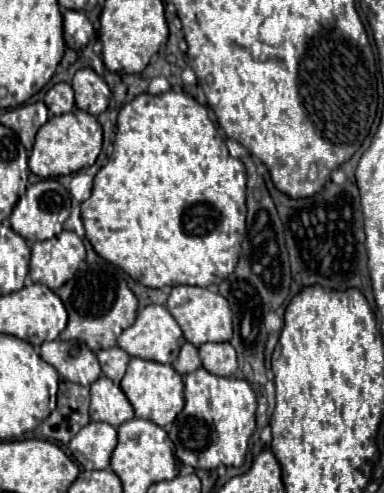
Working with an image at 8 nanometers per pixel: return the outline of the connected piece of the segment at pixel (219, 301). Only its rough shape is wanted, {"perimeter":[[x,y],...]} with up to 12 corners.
{"perimeter":[[176,285],[166,301],[194,347],[230,341],[232,310],[220,293]]}

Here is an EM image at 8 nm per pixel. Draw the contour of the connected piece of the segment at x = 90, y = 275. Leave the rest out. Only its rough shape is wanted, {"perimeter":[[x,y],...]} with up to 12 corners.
{"perimeter":[[102,263],[58,291],[68,311],[62,341],[92,351],[116,345],[138,301]]}

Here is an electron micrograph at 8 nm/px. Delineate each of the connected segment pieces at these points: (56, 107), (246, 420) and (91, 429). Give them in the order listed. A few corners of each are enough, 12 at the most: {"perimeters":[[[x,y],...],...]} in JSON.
{"perimeters":[[[68,83],[46,91],[44,103],[54,115],[74,107],[74,91]],[[200,367],[166,427],[180,463],[244,465],[256,395]],[[90,421],[70,439],[84,469],[108,469],[116,429]]]}

